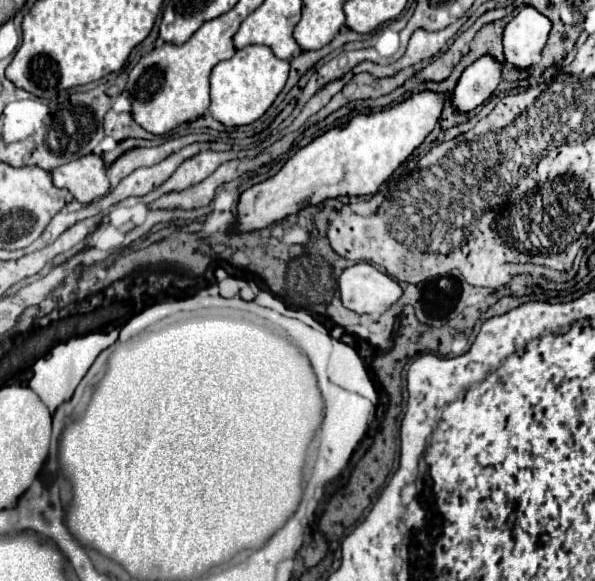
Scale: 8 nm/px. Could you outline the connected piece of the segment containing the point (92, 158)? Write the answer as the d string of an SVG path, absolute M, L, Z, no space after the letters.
M88 154L68 164L62 164L50 174L56 188L70 190L70 194L82 204L90 204L110 190L106 166L96 154Z

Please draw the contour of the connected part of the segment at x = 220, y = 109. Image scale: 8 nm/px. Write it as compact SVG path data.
M246 46L230 60L218 62L210 74L210 114L224 126L244 126L258 120L282 92L290 64L272 54L268 46Z

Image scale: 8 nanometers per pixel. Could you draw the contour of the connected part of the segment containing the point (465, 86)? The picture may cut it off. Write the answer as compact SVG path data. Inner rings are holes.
M484 54L480 56L472 66L468 66L462 72L462 78L458 80L452 104L460 112L470 112L484 104L496 90L502 76L502 62L498 62L494 56Z

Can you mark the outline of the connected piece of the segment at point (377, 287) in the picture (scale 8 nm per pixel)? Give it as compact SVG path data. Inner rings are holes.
M366 262L346 268L338 284L342 304L358 314L382 314L404 292L394 278L378 272L372 264Z

